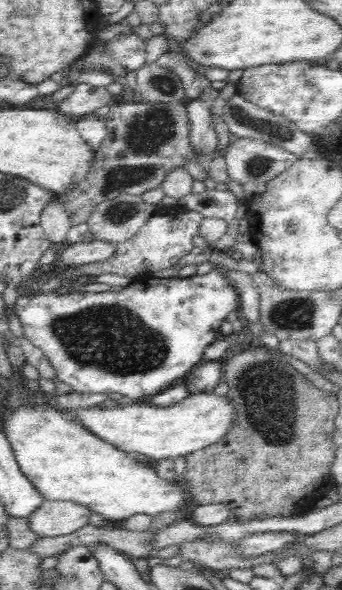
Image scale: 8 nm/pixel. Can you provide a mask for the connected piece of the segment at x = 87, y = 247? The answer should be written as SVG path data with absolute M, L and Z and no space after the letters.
M101 240L79 242L66 247L58 256L58 260L67 267L78 267L105 261L116 252L116 244Z

